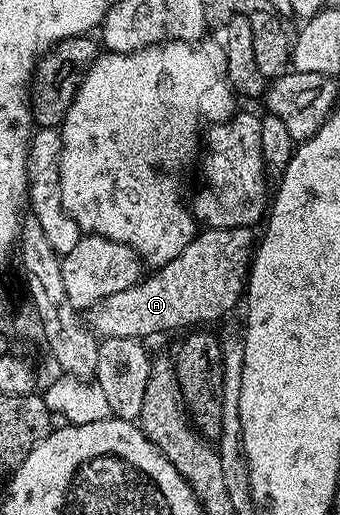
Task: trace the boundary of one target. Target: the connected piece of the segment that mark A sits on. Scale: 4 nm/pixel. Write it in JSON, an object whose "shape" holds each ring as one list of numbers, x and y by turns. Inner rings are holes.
{"shape":[[208,227,201,230,195,238,190,241,190,245,186,245,186,249,178,255,174,261,170,261,165,267,159,268,152,276,141,278,139,283,130,285,130,289,122,289,122,293,114,293,110,297,103,299,101,303,96,303,92,307,87,308,86,322,91,327,92,332,100,339,113,339,114,337,130,337,141,341,147,340,147,335,156,335,159,331,176,331,179,327,191,328,193,325,212,325,215,319,223,317,227,311,232,311,236,306,241,306,242,296,245,294,248,286,248,272,250,264,254,258,254,234,253,228,250,227]]}

